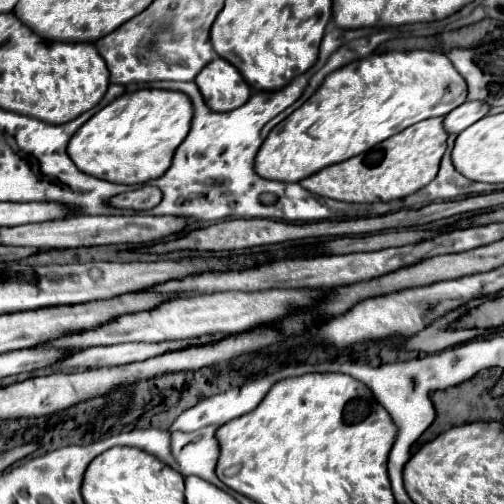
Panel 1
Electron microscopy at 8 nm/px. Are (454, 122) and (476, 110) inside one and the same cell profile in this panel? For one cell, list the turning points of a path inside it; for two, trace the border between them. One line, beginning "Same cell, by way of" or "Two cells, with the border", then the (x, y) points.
Same cell, by way of (467, 118)

